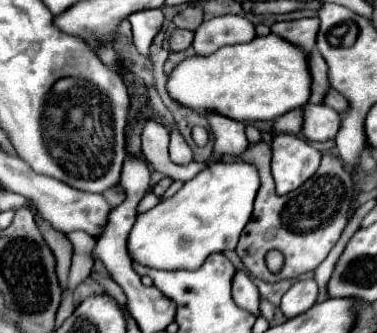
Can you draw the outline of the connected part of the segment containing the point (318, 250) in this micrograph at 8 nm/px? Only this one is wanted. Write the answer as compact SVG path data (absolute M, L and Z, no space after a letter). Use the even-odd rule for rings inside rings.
M266 141L250 143L248 149L240 155L240 159L256 165L262 185L254 201L252 217L240 235L236 247L238 257L254 277L268 283L298 277L302 273L312 273L326 259L348 223L348 209L354 197L354 183L350 173L344 169L342 161L336 155L326 153L322 157L320 169L312 179L308 179L300 189L278 197L270 175L270 145ZM272 249L284 255L284 265L278 273L272 273L264 261L266 253Z

